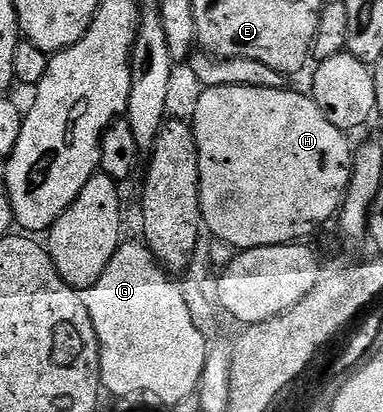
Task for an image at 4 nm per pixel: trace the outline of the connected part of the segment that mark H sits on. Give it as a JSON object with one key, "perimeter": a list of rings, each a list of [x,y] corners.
{"perimeter":[[[208,86],[201,91],[198,103],[194,106],[192,125],[196,136],[198,163],[200,164],[200,208],[205,229],[222,241],[241,252],[265,246],[288,246],[301,243],[313,230],[318,230],[326,221],[333,219],[342,209],[342,200],[346,197],[346,189],[350,183],[350,173],[354,171],[354,156],[347,131],[336,128],[336,124],[328,124],[328,116],[320,112],[309,93],[297,94],[294,90],[283,88],[252,88],[251,86]]]}

